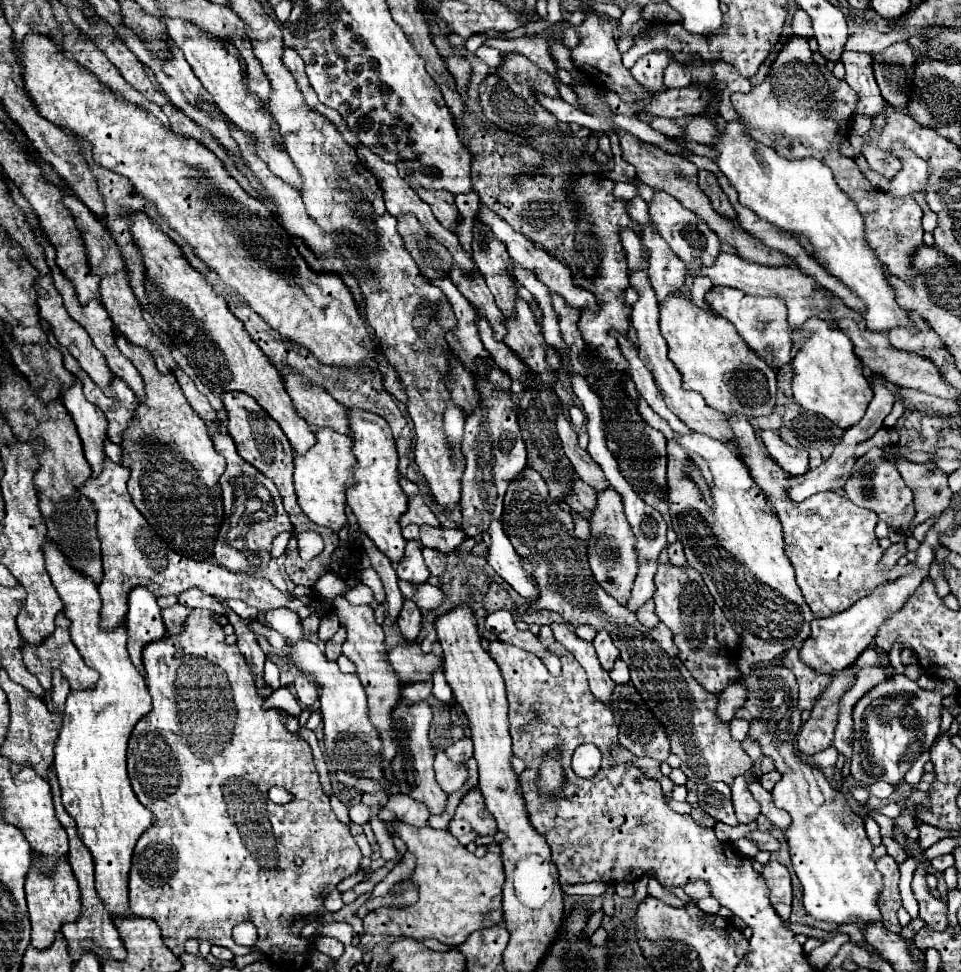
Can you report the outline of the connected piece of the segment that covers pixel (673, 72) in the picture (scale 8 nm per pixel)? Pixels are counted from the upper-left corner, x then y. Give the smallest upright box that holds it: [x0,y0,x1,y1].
[664,62,690,88]

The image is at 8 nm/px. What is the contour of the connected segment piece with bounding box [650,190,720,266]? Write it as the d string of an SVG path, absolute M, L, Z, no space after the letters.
M656 190L654 200L650 204L650 218L656 222L658 232L664 236L666 244L672 248L672 252L684 262L684 264L712 264L712 260L716 260L716 256L720 254L720 242L712 242L712 238L718 238L708 224L704 224L704 220L700 220L694 212L686 210L676 198L668 196L662 190Z

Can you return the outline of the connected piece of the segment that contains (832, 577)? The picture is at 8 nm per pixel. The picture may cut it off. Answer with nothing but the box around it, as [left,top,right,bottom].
[730,414,912,618]

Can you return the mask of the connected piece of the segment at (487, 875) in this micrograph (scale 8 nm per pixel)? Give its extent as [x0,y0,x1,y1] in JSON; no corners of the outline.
[358,822,504,952]

